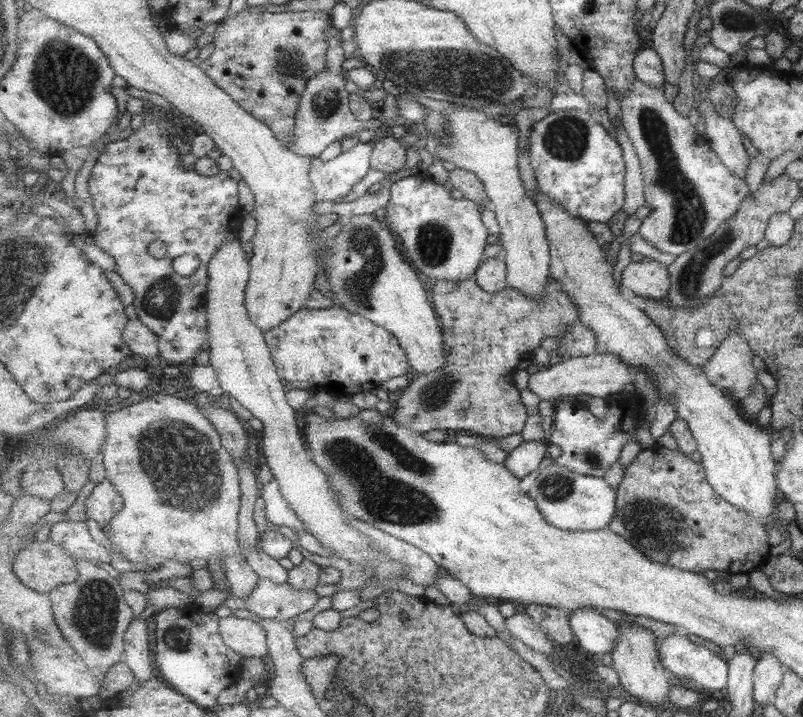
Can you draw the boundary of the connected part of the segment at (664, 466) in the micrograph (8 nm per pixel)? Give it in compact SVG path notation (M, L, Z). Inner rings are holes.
M657 444L648 450L641 449L640 453L630 462L630 465L625 468L625 475L617 489L617 512L608 527L613 532L624 536L625 540L631 541L641 552L647 553L649 557L652 557L653 560L661 564L671 564L675 568L688 569L691 572L699 572L701 575L703 575L705 570L731 572L731 574L741 574L741 572L745 572L745 574L747 574L762 568L763 562L773 552L772 547L768 544L768 531L761 520L756 519L753 515L750 515L749 512L742 511L739 507L725 500L708 481L704 464L702 462L698 464L697 462L693 462L689 455L681 453L680 450L667 450L667 448L663 448L663 446Z

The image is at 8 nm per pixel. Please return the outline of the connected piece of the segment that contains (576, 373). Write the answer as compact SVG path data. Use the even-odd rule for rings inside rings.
M613 353L593 354L587 356L573 357L563 360L549 368L541 367L540 371L530 376L528 388L538 395L541 399L560 402L559 397L579 396L585 394L598 396L606 401L631 383L629 370L631 365L621 361L621 356Z

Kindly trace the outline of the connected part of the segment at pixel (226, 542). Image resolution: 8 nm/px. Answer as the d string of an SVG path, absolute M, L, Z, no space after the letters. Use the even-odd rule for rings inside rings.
M160 393L146 397L142 401L134 405L128 405L108 413L106 415L106 425L108 428L108 436L106 445L104 446L104 465L106 466L106 479L112 481L124 498L124 507L109 523L108 529L103 530L104 535L110 541L110 546L119 552L126 560L133 564L142 564L142 566L150 566L152 570L161 568L165 562L169 560L177 560L179 562L193 562L195 558L203 558L209 561L211 558L235 556L241 551L239 547L240 535L240 508L241 508L241 479L240 470L236 465L234 458L229 451L223 447L219 430L215 428L209 417L195 403L187 402L186 399L176 398L172 395L163 395Z

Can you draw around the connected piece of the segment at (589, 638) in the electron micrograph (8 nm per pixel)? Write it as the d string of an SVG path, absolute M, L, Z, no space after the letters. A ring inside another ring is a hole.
M581 607L572 611L571 628L585 652L594 658L612 654L620 637L618 623L601 614L597 607Z

